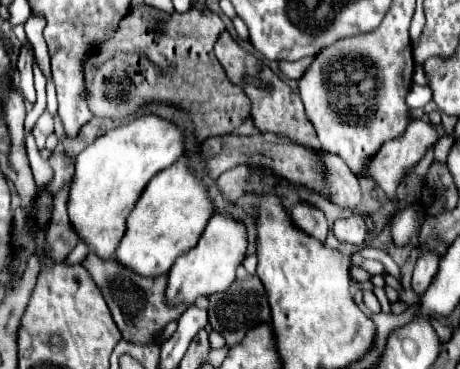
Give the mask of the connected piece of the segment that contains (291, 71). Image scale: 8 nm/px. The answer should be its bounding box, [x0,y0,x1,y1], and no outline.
[280,58,312,78]

